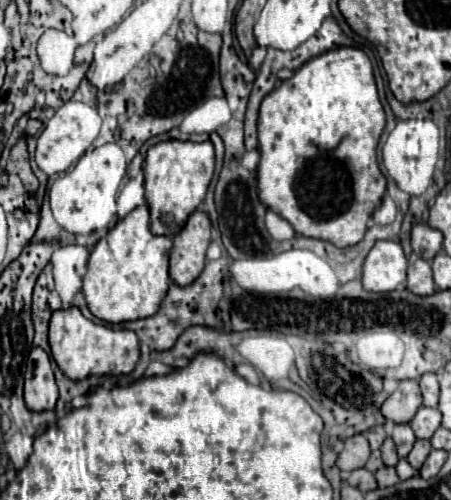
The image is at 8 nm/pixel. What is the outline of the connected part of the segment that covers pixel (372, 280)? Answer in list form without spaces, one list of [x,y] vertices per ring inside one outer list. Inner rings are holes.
[[[378,240],[362,266],[362,286],[370,292],[390,292],[406,282],[408,260],[394,240]]]

